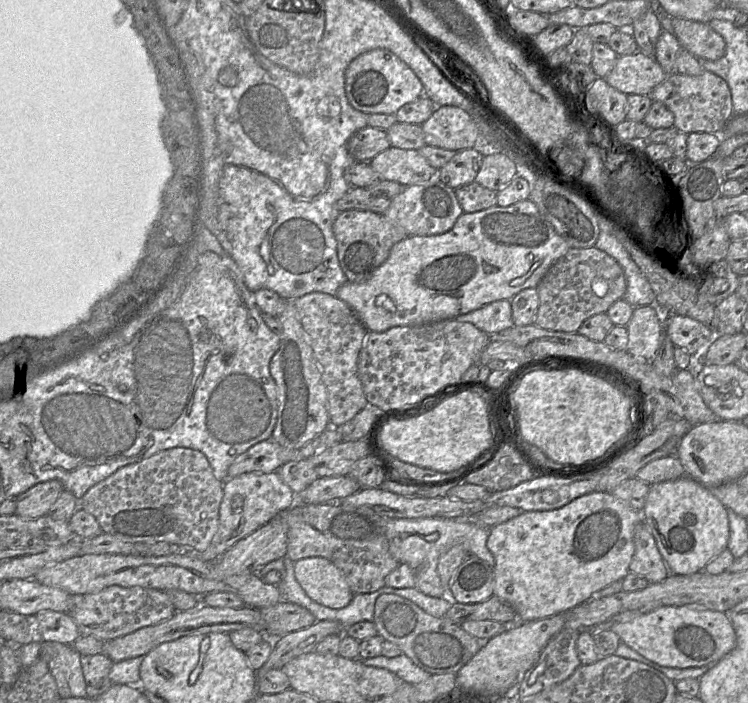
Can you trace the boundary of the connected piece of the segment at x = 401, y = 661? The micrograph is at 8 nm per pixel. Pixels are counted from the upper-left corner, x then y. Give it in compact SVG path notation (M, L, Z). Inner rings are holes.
M403 653L393 658L380 655L374 658L361 659L361 661L366 666L386 669L394 673L406 683L412 685L422 683L432 676L431 674L416 666Z

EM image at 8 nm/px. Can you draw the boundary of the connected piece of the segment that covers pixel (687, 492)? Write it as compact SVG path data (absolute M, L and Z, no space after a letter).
M681 477L650 485L642 511L642 520L654 537L669 574L690 575L704 571L710 561L728 548L730 530L727 508L710 492L709 488L691 477Z

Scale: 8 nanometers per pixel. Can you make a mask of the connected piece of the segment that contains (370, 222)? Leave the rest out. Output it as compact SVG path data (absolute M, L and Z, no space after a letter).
M346 210L339 213L333 224L337 241L337 255L347 281L362 283L389 257L392 247L409 237L406 232L392 224L384 215L368 210Z

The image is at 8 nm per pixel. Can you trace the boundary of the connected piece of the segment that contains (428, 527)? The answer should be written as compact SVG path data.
M434 517L387 520L387 538L391 554L400 564L407 564L415 571L415 588L423 594L435 598L447 596L447 590L437 572L437 565L441 554L452 546L460 544L469 556L478 557L492 568L495 566L495 559L486 545L489 529L468 519Z

